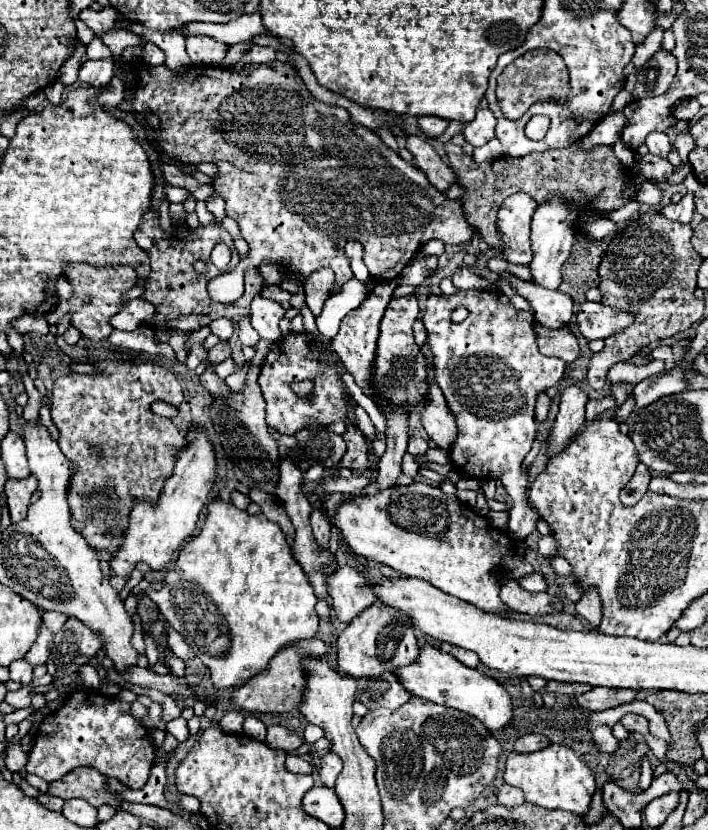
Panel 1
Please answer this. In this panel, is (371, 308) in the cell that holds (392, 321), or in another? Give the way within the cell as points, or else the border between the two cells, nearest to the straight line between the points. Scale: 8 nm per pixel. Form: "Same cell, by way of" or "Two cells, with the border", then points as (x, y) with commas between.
Two cells, with the border (379, 400), (375, 396), (373, 388), (371, 388), (371, 366), (375, 357), (375, 344), (377, 344), (379, 337), (379, 324), (391, 299)

